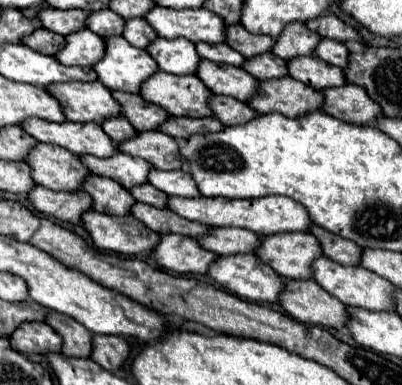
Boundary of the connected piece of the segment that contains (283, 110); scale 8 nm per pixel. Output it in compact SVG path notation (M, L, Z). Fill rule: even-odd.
M291 76L265 80L259 86L259 92L247 102L257 114L279 112L289 118L305 116L323 108L323 92L297 82Z

